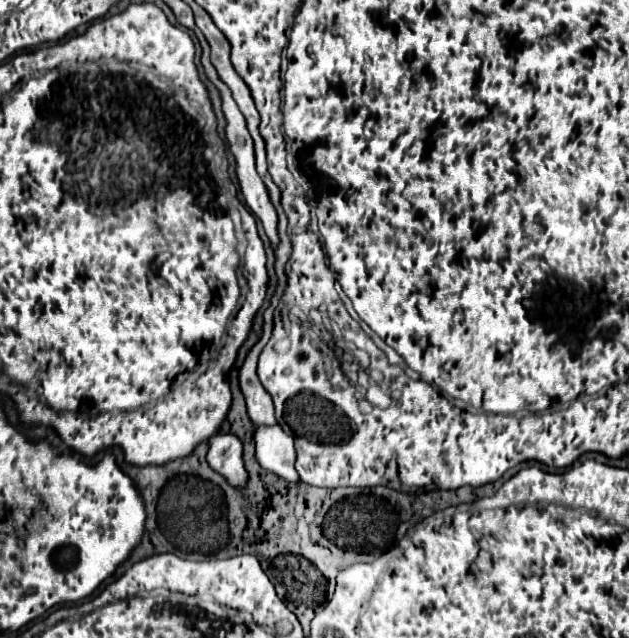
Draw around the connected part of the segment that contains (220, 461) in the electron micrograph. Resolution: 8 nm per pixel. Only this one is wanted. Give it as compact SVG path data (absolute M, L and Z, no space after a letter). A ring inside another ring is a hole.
M215 434L209 440L207 462L233 488L237 488L237 490L247 488L249 474L247 474L245 462L243 462L243 444L235 434Z

